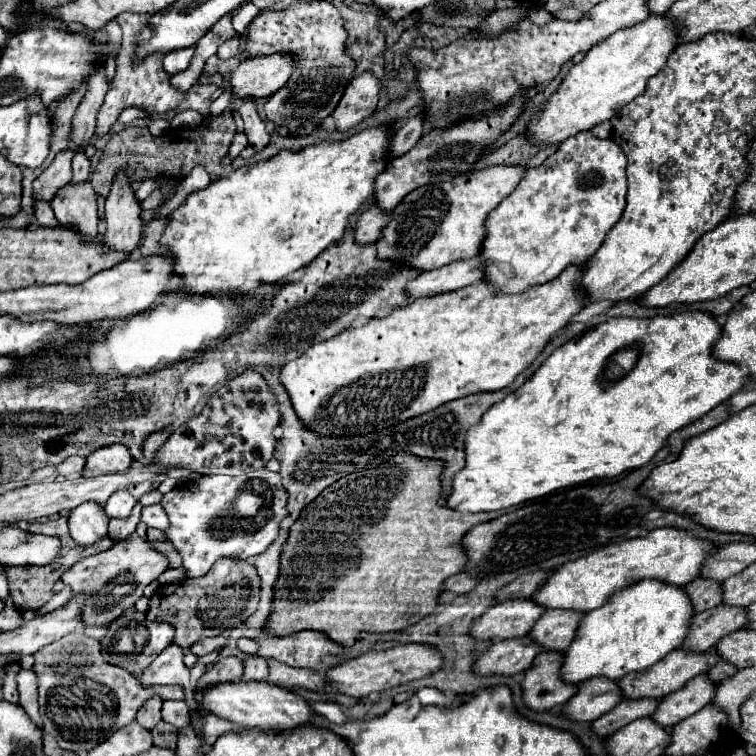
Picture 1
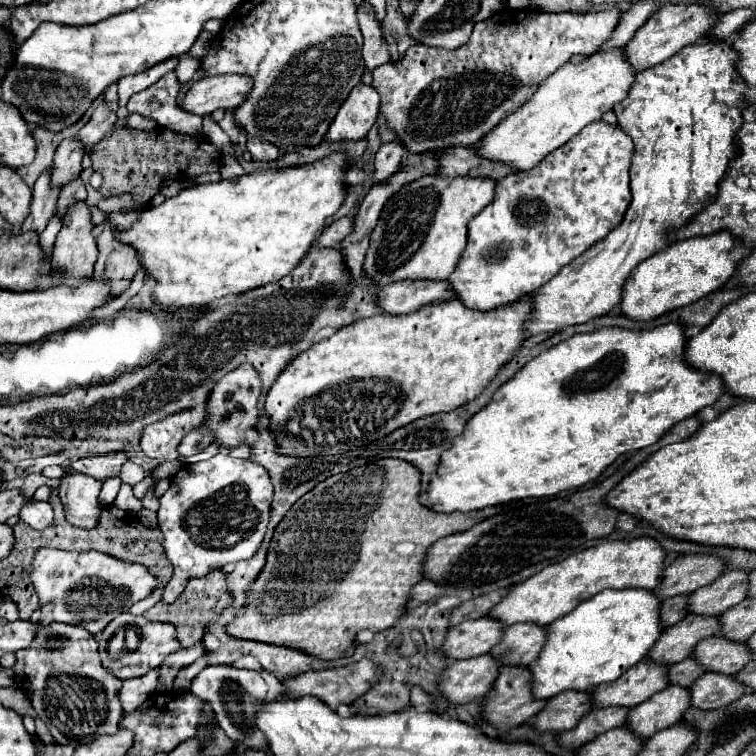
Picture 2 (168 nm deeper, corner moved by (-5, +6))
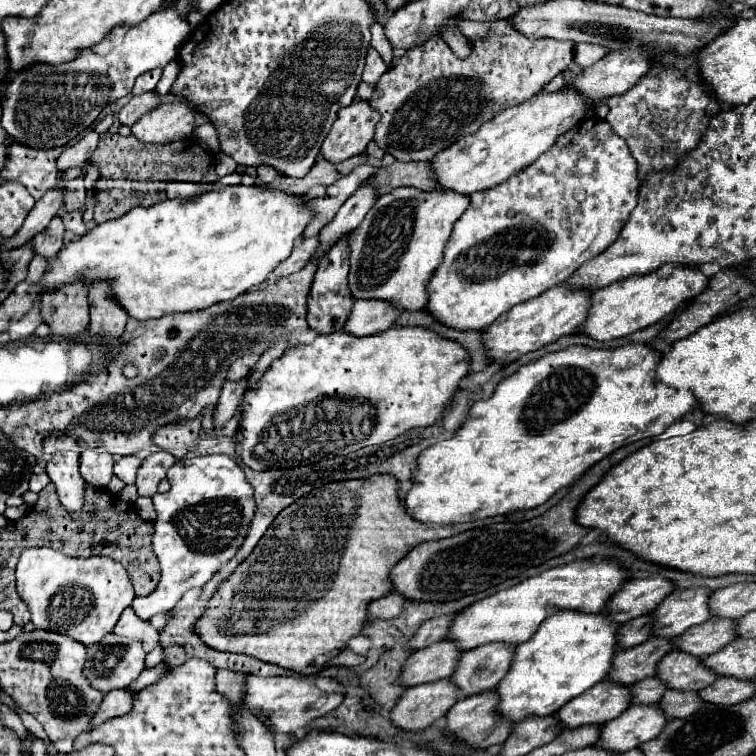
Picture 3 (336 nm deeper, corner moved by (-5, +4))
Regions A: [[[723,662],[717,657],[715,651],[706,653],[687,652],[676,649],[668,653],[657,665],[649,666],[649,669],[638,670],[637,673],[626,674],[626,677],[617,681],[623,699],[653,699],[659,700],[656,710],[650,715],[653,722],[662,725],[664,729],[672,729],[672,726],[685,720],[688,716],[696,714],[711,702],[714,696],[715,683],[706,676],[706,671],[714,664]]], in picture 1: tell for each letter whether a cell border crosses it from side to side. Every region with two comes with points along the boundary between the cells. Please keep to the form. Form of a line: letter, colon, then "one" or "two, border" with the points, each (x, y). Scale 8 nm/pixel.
A: two, border (704, 673), (694, 675), (678, 689), (667, 693), (659, 700)

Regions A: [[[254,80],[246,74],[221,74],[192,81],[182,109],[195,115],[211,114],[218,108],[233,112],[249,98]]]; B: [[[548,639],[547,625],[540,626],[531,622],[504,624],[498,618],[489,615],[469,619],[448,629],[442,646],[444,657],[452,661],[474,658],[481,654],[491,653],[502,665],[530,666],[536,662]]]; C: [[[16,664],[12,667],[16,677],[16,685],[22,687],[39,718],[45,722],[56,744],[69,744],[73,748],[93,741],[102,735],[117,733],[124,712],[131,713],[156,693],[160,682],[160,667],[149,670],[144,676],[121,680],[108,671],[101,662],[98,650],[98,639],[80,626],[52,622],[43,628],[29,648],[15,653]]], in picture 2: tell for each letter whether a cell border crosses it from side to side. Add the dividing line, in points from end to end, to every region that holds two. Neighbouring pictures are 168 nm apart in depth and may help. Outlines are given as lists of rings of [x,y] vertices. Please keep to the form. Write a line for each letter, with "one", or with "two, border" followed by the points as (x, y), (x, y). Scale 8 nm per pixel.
A: one
B: two, border (508, 625), (504, 629), (502, 637), (490, 652)
C: two, border (124, 680), (118, 691), (121, 707), (124, 711)

